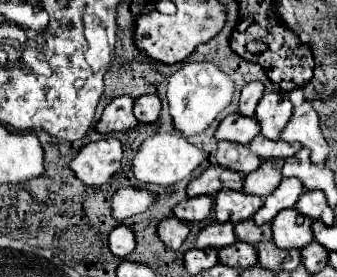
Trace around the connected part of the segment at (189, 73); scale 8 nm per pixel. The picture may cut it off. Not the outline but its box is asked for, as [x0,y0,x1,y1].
[168,63,234,135]

